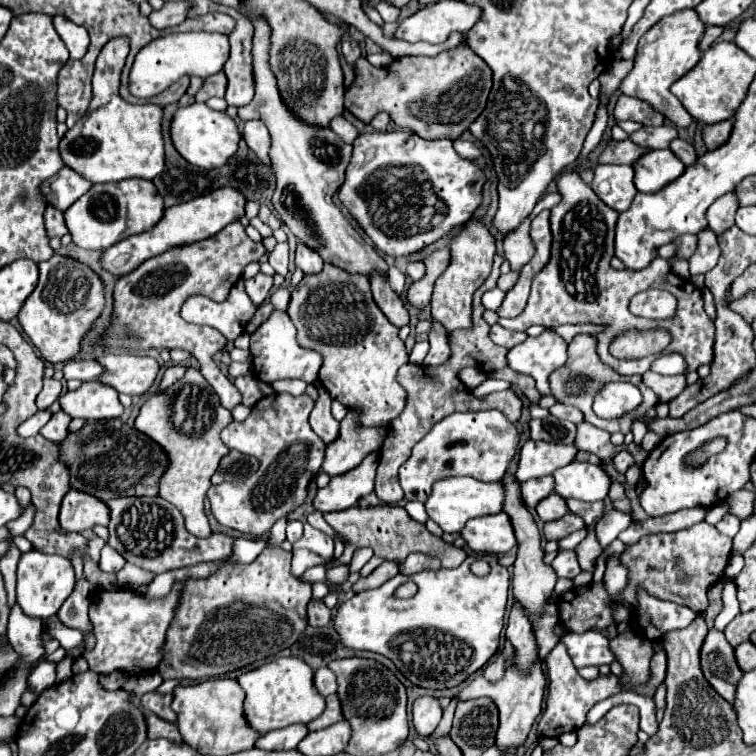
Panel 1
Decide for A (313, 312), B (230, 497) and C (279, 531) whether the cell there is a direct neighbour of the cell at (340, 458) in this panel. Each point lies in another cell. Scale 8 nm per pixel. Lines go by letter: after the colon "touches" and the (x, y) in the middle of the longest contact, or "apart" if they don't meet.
A: touches (362, 423)
B: touches (323, 458)
C: apart

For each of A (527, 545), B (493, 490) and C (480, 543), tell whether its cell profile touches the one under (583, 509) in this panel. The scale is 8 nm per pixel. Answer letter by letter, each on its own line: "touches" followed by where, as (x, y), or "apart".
A: apart
B: apart
C: apart

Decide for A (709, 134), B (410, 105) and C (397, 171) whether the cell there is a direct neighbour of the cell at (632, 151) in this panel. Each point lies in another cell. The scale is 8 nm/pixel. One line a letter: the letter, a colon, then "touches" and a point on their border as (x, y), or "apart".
A: apart
B: apart
C: apart

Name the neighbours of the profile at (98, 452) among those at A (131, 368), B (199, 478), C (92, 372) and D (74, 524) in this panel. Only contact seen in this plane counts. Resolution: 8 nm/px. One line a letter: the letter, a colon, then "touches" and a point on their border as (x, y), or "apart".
A: apart
B: touches (164, 452)
C: apart
D: touches (89, 493)

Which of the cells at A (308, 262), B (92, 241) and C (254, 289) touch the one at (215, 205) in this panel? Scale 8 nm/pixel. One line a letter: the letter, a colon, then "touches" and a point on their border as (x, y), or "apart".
A: apart
B: touches (135, 233)
C: apart

